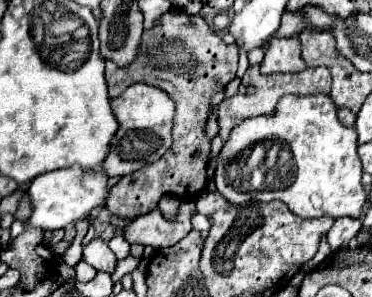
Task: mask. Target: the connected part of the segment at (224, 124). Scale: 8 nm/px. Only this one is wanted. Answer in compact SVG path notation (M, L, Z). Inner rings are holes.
M259 64L249 66L249 70L245 72L245 76L241 78L241 86L239 92L227 100L221 102L219 106L219 136L225 140L229 138L231 130L241 124L247 118L255 118L255 116L271 116L277 108L277 102L287 96L287 94L297 94L297 96L311 96L311 94L331 94L331 74L327 68L319 66L319 68L307 68L303 72L297 74L261 74L259 72Z

